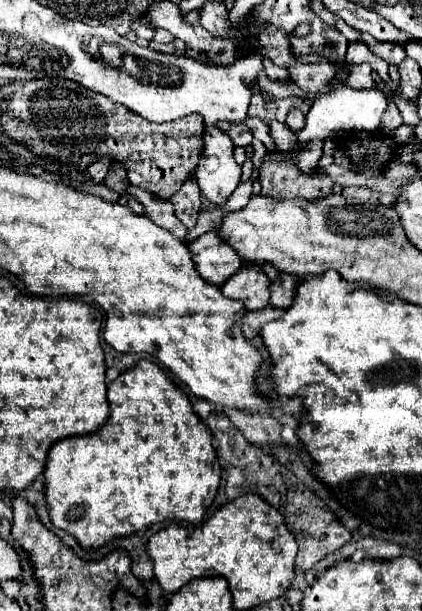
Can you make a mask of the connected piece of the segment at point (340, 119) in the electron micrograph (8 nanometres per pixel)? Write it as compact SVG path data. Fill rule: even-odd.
M349 86L335 88L331 94L319 96L313 102L313 106L307 114L307 124L299 132L299 140L309 142L313 138L321 138L321 140L333 138L333 134L337 134L337 130L341 130L341 132L345 132L345 130L377 132L385 110L387 110L387 98L383 96L383 92L379 88L373 88L373 90L353 90Z

